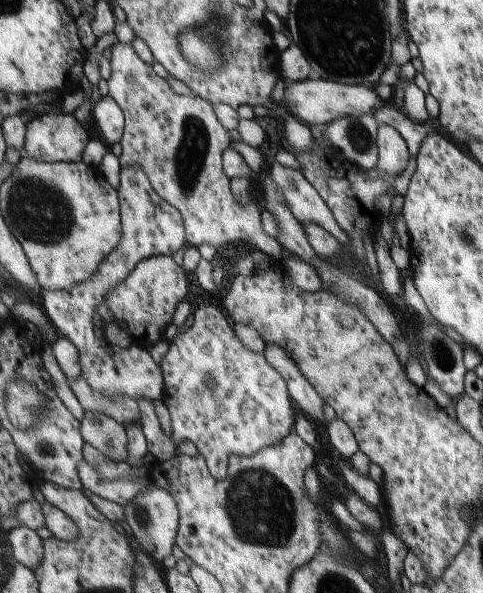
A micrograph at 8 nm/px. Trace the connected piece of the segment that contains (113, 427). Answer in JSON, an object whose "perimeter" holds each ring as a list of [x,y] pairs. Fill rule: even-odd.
{"perimeter":[[[84,412],[81,421],[81,432],[86,443],[92,444],[98,451],[111,458],[115,462],[128,461],[128,435],[126,426],[117,422],[114,418],[98,412]]]}

